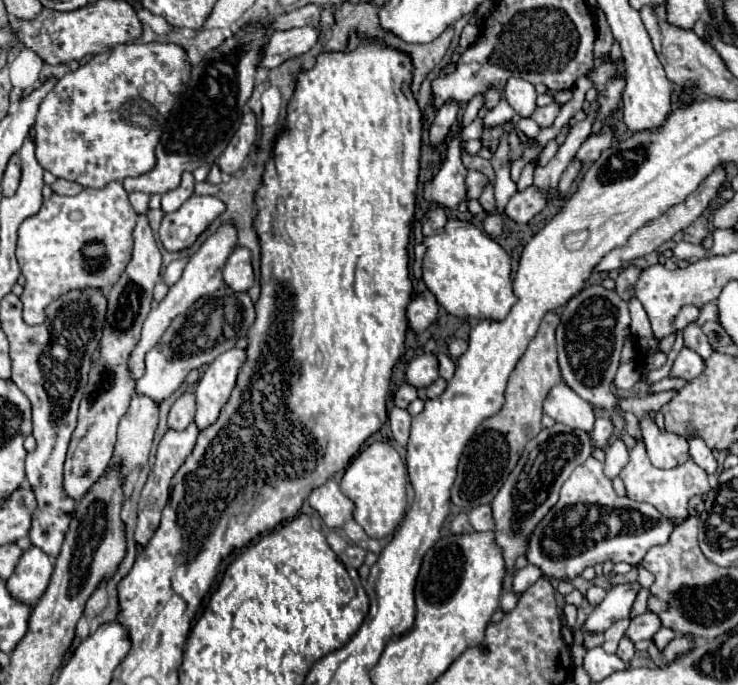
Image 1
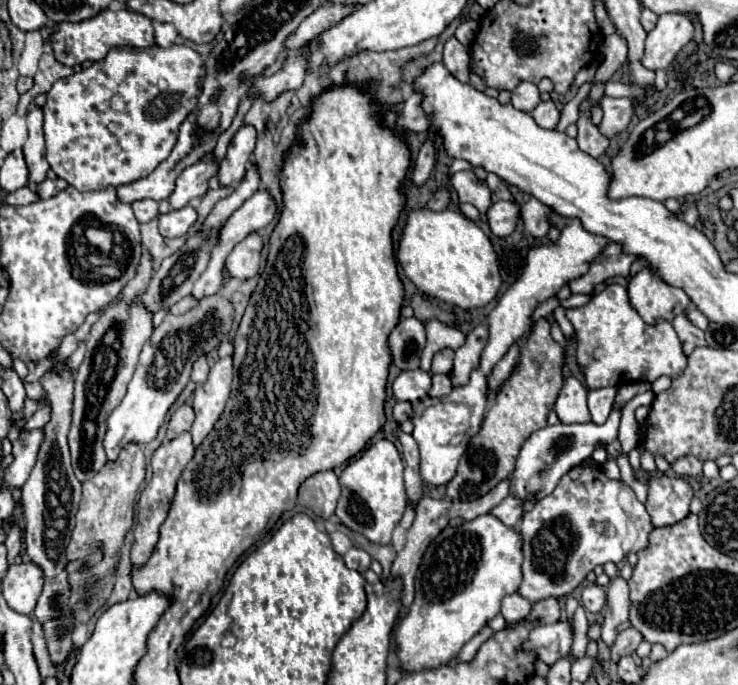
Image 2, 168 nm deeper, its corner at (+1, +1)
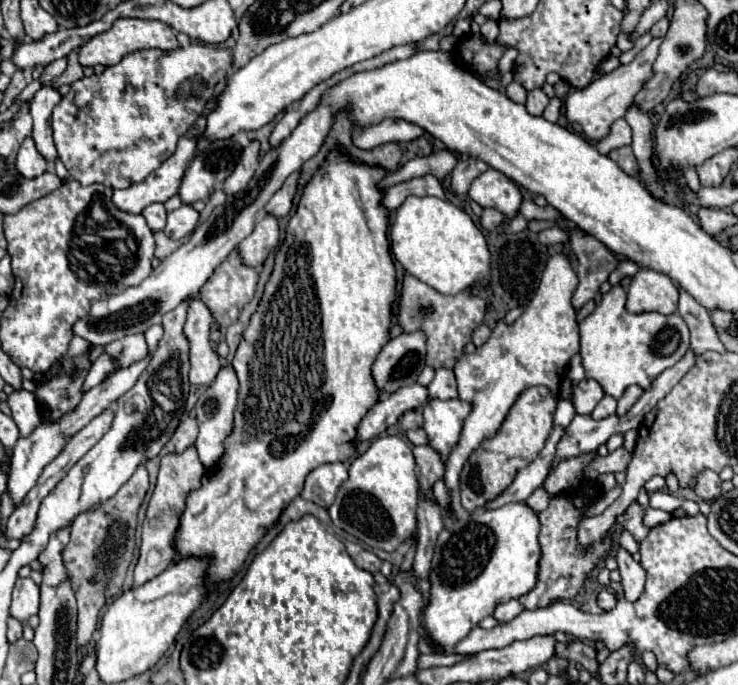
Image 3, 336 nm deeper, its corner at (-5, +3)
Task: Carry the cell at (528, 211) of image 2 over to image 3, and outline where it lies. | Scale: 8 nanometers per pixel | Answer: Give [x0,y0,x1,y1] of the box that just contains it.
[538,230,568,246]

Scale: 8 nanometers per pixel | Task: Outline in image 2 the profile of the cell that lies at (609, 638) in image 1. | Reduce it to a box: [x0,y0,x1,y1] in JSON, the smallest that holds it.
[602,578,628,648]

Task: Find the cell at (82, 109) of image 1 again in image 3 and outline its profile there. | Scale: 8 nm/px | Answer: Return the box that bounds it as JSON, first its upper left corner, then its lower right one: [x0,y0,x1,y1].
[52,42,232,188]

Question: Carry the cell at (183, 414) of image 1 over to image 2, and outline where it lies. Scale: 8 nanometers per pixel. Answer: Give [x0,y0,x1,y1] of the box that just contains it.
[168,404,194,438]

